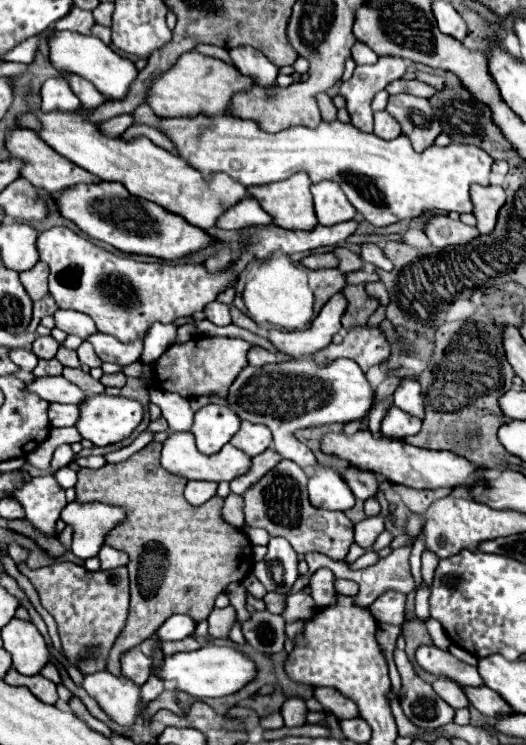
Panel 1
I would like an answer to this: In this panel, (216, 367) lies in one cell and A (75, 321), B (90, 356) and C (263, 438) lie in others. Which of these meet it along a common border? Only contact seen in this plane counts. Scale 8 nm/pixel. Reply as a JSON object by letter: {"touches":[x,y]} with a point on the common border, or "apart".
{"A":"apart","B":"apart","C":"apart"}

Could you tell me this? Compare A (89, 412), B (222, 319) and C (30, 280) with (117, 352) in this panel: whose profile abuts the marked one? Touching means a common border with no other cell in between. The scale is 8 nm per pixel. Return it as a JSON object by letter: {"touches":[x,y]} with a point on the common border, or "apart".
{"A":"apart","B":"apart","C":"apart"}

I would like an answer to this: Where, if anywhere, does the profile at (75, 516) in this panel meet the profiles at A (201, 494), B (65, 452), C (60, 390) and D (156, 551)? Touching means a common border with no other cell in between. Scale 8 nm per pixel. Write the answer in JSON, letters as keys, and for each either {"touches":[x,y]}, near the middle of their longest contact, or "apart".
{"A":"apart","B":"apart","C":"apart","D":{"touches":[110,504]}}

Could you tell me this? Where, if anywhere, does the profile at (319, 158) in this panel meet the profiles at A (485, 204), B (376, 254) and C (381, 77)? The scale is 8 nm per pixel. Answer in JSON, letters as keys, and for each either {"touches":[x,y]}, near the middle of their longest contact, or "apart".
{"A":{"touches":[470,195]},"B":"apart","C":{"touches":[359,130]}}

